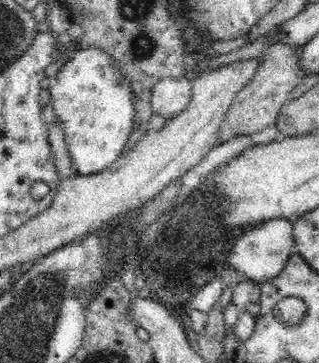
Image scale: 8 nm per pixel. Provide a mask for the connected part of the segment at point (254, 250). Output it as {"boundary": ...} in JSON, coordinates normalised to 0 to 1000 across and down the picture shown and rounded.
{"boundary":[[[868,601],[765,634],[746,650],[746,661],[730,667],[715,700],[721,727],[749,755],[765,760],[768,771],[806,777],[809,782],[821,782],[834,771],[853,771],[897,738],[897,722],[925,689],[918,620],[922,609]]]}

